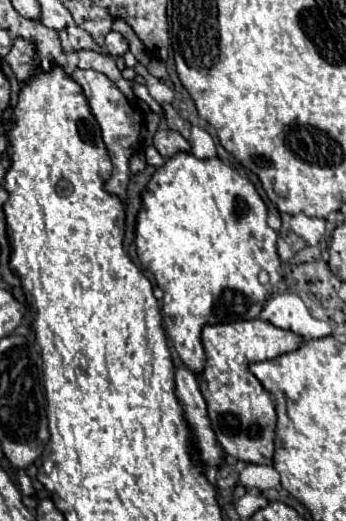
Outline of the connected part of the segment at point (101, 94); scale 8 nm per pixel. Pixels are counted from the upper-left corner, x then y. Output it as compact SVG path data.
M76 69L72 75L70 75L78 85L82 85L84 89L84 95L90 103L90 109L92 109L92 115L96 117L96 121L100 123L100 129L102 129L102 139L106 143L106 149L108 149L108 155L112 159L112 175L110 179L106 181L104 189L110 193L110 195L116 195L120 199L126 197L126 187L128 187L128 179L130 179L130 169L128 169L128 159L130 155L134 153L136 145L138 145L138 135L140 135L140 125L142 125L142 113L136 111L136 107L124 97L124 93L116 87L116 83L112 83L106 75L98 73L98 71L82 71L82 69Z

